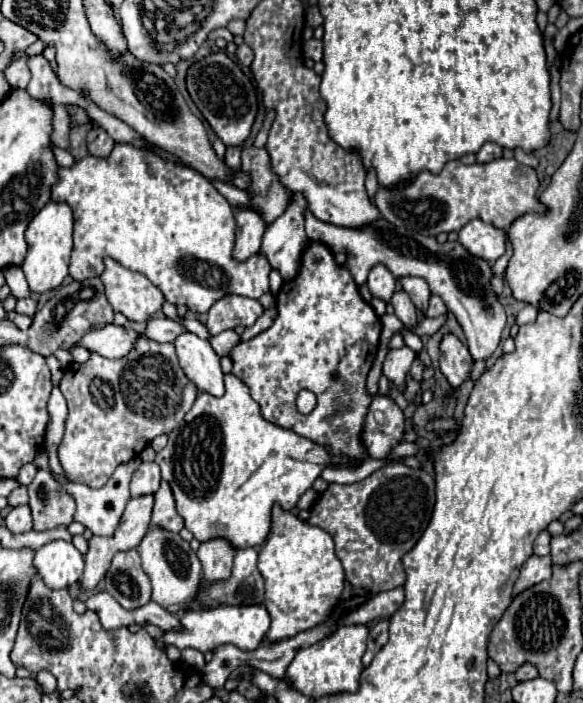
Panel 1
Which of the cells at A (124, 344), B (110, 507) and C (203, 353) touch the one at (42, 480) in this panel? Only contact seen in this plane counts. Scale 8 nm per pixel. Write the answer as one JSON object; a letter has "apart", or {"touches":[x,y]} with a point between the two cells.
{"A":"apart","B":{"touches":[62,488]},"C":"apart"}

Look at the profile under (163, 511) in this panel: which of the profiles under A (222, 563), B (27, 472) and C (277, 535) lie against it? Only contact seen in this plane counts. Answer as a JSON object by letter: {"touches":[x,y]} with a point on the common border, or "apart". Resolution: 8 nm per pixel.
{"A":"apart","B":"apart","C":"apart"}

